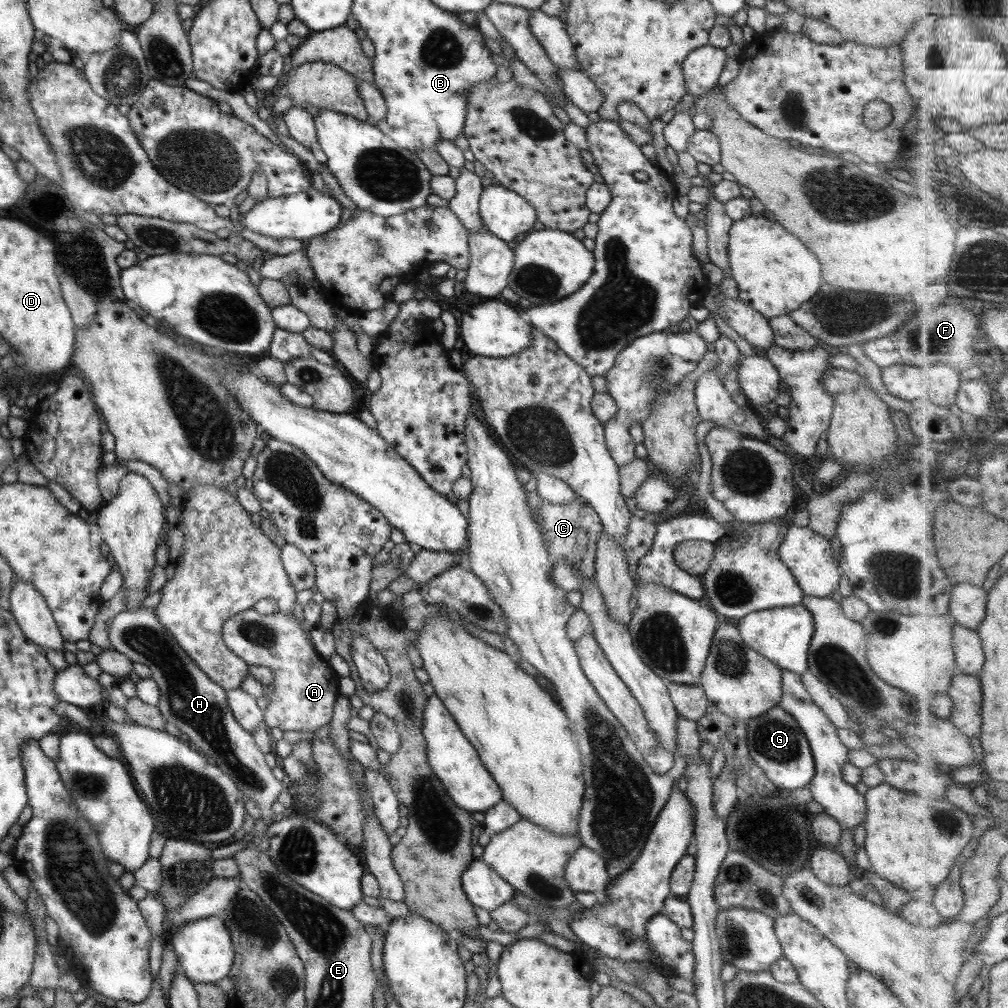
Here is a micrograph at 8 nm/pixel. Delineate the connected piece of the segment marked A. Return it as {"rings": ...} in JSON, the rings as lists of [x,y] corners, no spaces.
{"rings":[[[253,608],[228,617],[221,626],[226,647],[248,666],[266,666],[272,669],[275,679],[274,693],[267,696],[265,725],[288,730],[315,732],[332,720],[338,694],[338,678],[329,660],[322,657],[306,637],[292,612],[272,615],[258,614]]]}

